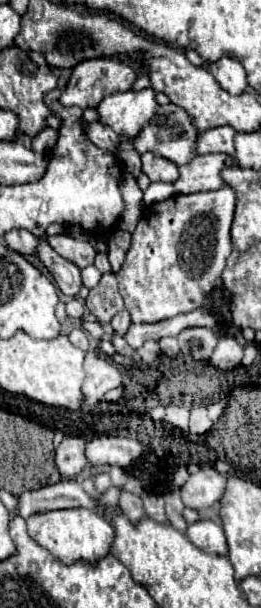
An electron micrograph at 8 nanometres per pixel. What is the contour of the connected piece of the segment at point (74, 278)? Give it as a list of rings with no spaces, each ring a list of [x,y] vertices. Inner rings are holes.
[[[46,237],[40,239],[40,249],[38,249],[38,259],[46,265],[46,269],[52,273],[56,285],[66,297],[76,297],[82,281],[80,281],[80,269],[72,265],[70,261],[64,261],[48,243]]]

